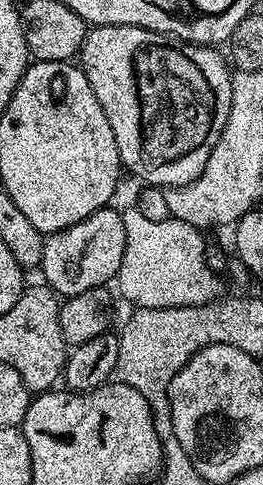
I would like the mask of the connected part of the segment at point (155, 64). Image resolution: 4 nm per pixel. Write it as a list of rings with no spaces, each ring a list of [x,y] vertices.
[[[99,24],[90,27],[85,33],[85,41],[79,53],[79,67],[85,73],[91,90],[95,90],[95,98],[99,98],[99,106],[103,106],[103,114],[107,114],[107,122],[111,122],[111,131],[115,133],[115,146],[119,146],[119,158],[122,169],[138,172],[149,186],[160,186],[162,189],[178,188],[181,184],[190,184],[199,174],[203,174],[203,166],[207,166],[207,158],[211,158],[211,150],[215,150],[215,142],[219,142],[219,134],[223,134],[223,126],[227,126],[227,118],[231,110],[231,75],[230,65],[226,57],[221,56],[216,47],[203,44],[190,44],[172,36],[164,36],[162,32],[149,32],[146,28],[131,28],[127,24]]]

